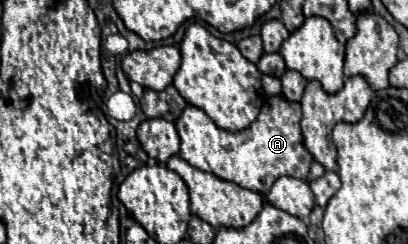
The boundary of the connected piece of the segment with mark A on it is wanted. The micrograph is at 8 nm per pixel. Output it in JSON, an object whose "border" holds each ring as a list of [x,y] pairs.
{"border":[[[281,95],[267,99],[261,107],[257,121],[239,133],[219,129],[201,109],[187,105],[183,115],[175,123],[181,139],[179,157],[183,157],[195,169],[213,173],[223,181],[231,181],[243,189],[251,189],[265,195],[275,183],[273,179],[279,179],[283,175],[305,179],[309,173],[313,157],[303,145],[299,121],[301,105],[291,103]]]}

